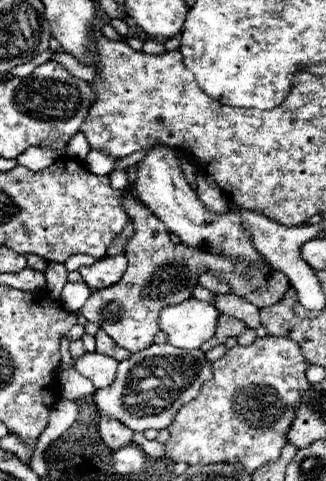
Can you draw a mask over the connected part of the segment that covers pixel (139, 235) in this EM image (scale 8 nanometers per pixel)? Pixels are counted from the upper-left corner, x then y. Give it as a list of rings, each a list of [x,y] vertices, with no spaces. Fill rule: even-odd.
[[[130,194],[124,200],[128,216],[132,216],[134,236],[126,246],[124,256],[128,258],[128,270],[122,280],[114,286],[94,290],[80,310],[86,320],[100,324],[100,328],[124,350],[138,352],[152,344],[158,328],[158,314],[164,306],[180,304],[190,298],[192,288],[198,284],[198,276],[208,270],[232,272],[236,262],[222,254],[210,254],[200,248],[186,248],[168,240],[166,226]]]

